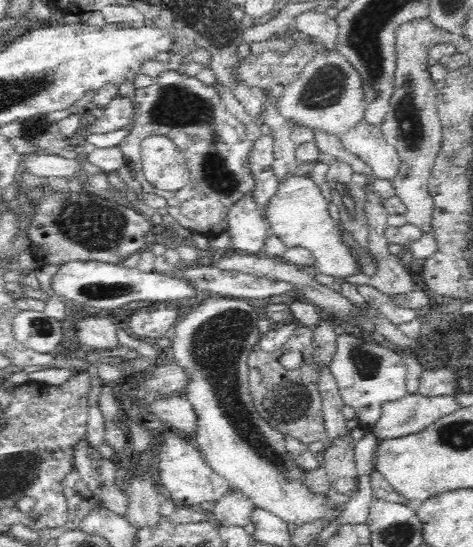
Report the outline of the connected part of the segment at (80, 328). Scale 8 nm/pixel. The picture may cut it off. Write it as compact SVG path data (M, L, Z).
M96 313L73 323L73 335L80 339L87 351L121 351L123 343L117 337L117 327L109 317Z

